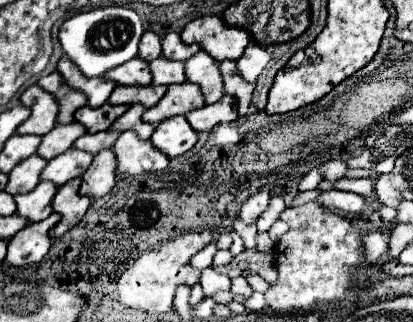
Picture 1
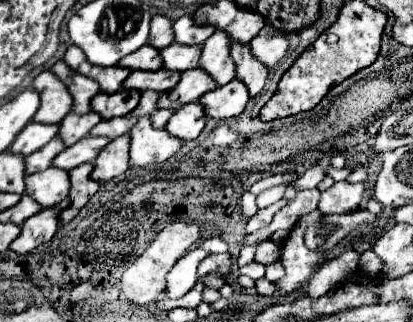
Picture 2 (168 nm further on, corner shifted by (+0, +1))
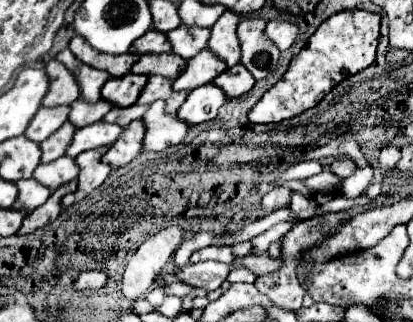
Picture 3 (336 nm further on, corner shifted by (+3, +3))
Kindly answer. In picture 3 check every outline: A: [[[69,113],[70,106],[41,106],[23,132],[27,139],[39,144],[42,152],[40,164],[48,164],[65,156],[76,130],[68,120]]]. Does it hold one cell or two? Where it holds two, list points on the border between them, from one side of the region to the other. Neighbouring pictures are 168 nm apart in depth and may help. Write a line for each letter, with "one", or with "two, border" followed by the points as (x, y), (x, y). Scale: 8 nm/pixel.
A: two, border (68, 120), (53, 132), (39, 144)

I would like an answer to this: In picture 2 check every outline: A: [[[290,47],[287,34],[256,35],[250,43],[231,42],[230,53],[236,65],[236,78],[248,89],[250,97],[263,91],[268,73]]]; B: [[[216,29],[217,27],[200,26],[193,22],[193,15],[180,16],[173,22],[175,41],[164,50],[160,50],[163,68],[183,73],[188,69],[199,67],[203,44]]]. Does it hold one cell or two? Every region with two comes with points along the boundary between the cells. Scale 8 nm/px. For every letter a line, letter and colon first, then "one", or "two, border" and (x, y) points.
A: two, border (249, 43), (251, 52), (270, 68)
B: two, border (175, 41), (186, 44), (202, 44)

